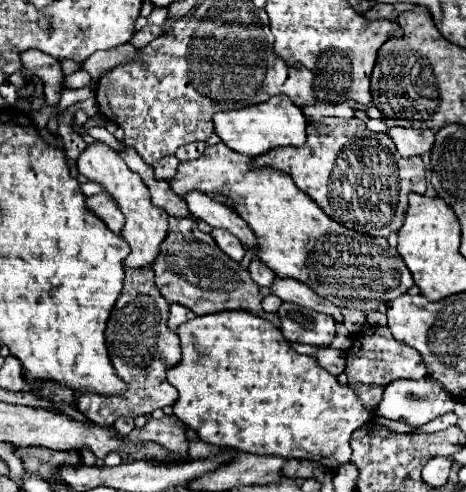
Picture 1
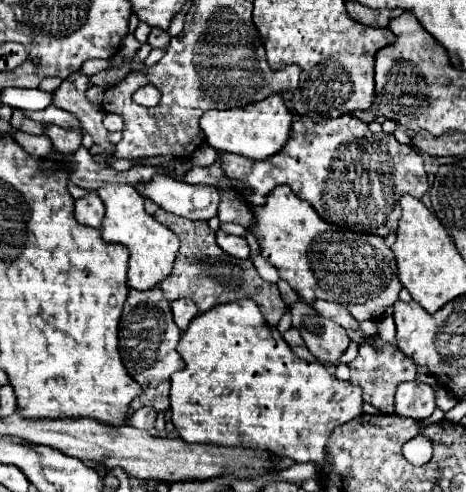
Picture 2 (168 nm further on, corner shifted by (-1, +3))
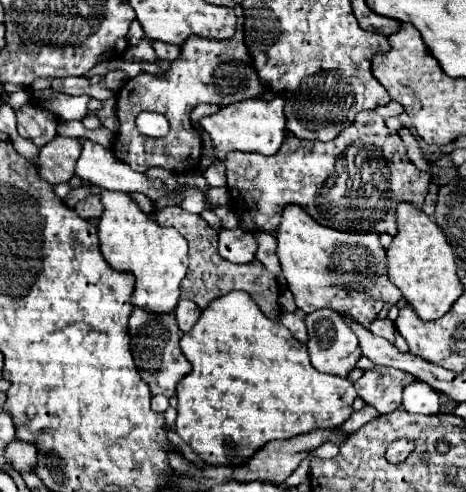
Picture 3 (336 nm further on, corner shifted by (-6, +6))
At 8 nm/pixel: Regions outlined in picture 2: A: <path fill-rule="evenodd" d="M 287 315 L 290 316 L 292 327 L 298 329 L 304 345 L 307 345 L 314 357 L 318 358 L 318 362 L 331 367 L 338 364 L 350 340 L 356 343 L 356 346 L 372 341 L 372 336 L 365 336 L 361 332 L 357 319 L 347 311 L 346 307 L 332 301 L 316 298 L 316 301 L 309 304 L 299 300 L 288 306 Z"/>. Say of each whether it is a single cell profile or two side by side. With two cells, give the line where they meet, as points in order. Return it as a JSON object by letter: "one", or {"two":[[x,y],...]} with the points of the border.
{"A":{"two":[[311,304],[320,315],[328,317],[337,323],[350,339]]}}

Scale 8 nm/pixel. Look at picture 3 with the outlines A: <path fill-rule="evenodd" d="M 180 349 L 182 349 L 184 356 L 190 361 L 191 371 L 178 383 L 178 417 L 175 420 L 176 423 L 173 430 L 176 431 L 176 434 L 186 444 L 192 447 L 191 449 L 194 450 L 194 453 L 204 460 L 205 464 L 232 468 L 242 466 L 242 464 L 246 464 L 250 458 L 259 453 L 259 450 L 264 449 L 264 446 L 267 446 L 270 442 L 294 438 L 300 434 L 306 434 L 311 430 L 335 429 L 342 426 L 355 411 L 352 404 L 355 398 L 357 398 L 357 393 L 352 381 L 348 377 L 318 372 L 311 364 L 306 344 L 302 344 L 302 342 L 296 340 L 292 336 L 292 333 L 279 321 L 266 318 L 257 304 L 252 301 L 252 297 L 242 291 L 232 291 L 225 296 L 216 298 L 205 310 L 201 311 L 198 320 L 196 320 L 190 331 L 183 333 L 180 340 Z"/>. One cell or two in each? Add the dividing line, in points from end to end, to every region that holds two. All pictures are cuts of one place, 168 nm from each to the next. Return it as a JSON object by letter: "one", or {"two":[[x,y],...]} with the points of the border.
{"A":"one"}

